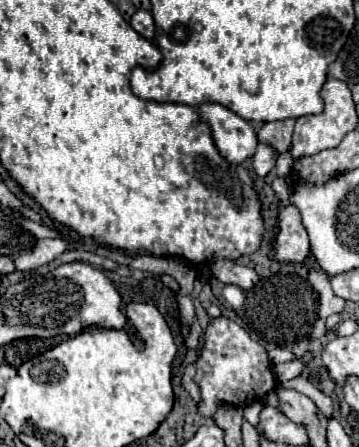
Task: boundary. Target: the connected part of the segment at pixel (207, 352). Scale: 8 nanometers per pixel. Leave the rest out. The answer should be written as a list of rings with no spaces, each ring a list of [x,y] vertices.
[[[223,316],[215,318],[209,324],[205,332],[205,344],[201,348],[201,356],[195,362],[195,368],[195,382],[199,384],[203,398],[203,402],[199,404],[199,412],[203,416],[213,416],[217,402],[235,404],[243,408],[251,404],[251,400],[259,400],[275,388],[273,364],[269,362],[265,348],[253,342],[241,326]]]

